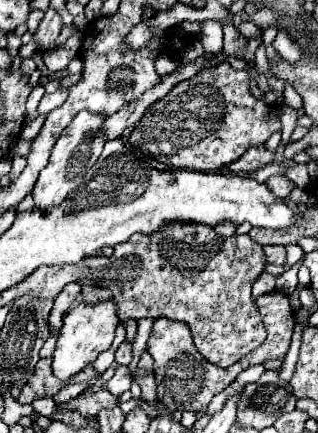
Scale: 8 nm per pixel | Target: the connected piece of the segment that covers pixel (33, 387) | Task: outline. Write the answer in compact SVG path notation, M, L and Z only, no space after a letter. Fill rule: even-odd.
M41 358L41 362L35 366L35 372L33 372L33 376L29 378L29 382L21 388L19 402L31 404L33 398L55 396L55 392L59 392L59 390L65 388L65 386L67 386L67 382L59 382L59 380L51 374L51 358Z

